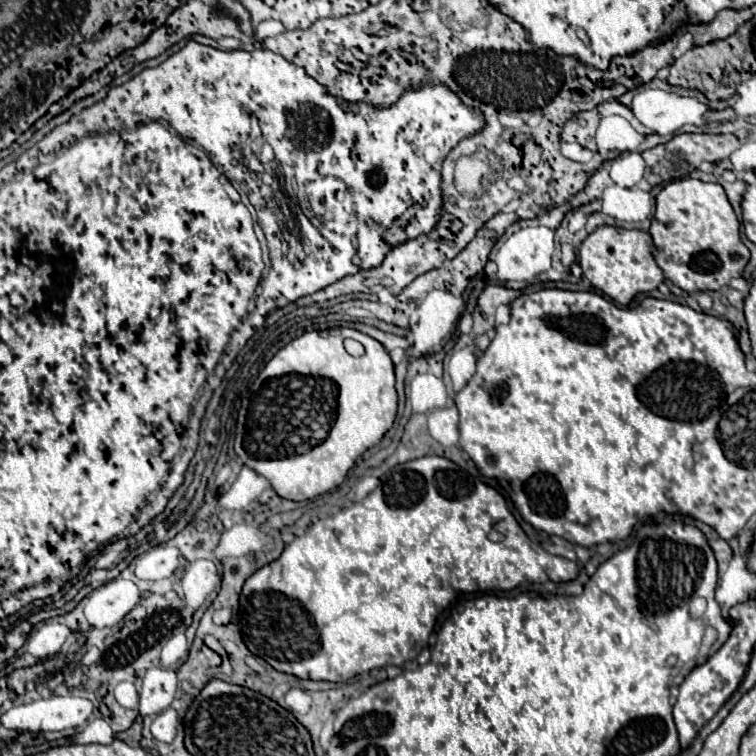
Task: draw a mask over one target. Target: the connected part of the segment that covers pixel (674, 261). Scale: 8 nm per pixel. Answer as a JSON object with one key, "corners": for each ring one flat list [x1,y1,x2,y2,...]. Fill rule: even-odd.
{"corners":[[683,177,667,183,655,197,657,211,651,219,653,255,663,275,687,293,719,291,731,277,741,277,749,249,741,243,739,221,719,183]]}

